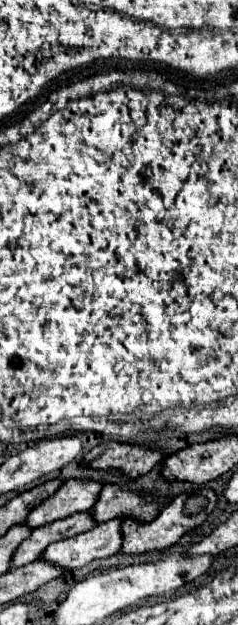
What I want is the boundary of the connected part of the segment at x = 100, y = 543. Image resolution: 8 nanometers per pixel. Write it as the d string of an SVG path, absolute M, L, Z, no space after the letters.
M122 519L98 523L96 529L56 541L50 547L46 547L46 551L38 559L52 563L64 571L80 569L94 559L106 559L118 553L122 547L120 523Z

